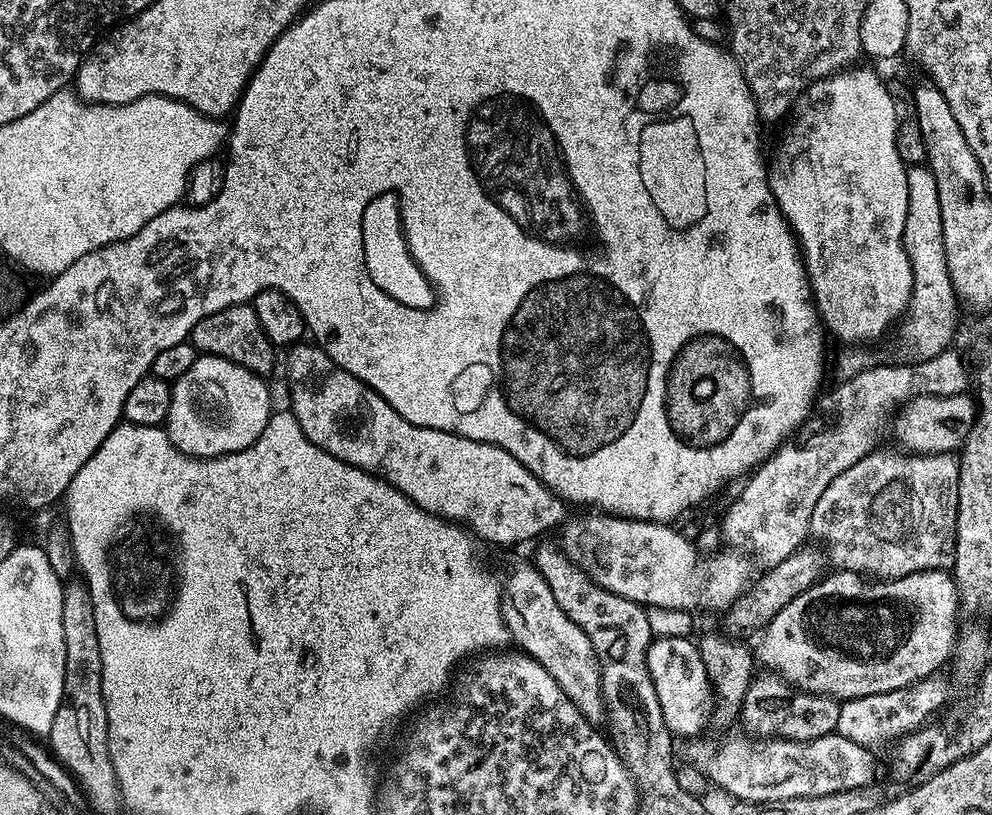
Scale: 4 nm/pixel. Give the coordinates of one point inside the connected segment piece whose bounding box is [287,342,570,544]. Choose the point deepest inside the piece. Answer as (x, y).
(474, 484)

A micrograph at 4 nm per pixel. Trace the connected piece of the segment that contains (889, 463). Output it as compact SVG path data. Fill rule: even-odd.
M874 450L866 458L862 458L858 462L854 462L854 466L850 466L850 470L842 470L842 474L838 474L838 478L834 478L834 482L827 486L822 496L818 499L817 506L814 507L811 535L813 537L821 536L824 540L829 540L827 556L831 563L837 569L845 572L859 572L868 578L879 578L881 580L897 580L911 572L929 572L935 568L948 570L953 567L953 552L955 550L956 530L957 530L957 482L955 480L956 466L955 463L948 462L947 457L937 456L918 456L915 454L905 454L897 452L880 452Z

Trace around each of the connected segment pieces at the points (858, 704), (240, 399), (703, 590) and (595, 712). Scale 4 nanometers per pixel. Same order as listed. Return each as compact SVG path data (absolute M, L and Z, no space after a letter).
M933 674L909 687L887 691L886 694L866 695L843 701L840 705L837 735L850 739L868 751L877 751L888 742L895 743L926 724L934 712L939 713L948 703L950 682L944 674Z
M197 355L194 366L172 384L168 437L188 456L225 456L246 450L266 430L274 405L263 375L246 370L226 358Z
M611 514L592 515L596 516L586 516L582 520L575 520L574 518L563 525L562 533L564 532L564 540L562 539L562 547L564 552L598 586L602 586L606 590L610 590L630 602L647 606L648 608L673 608L674 610L682 610L683 612L693 614L699 614L699 612L720 612L723 608L725 608L725 610L731 609L733 605L745 595L746 589L749 587L748 575L752 572L751 566L748 565L747 559L749 559L749 557L741 554L739 551L727 550L728 552L716 552L713 556L699 556L699 554L696 553L695 546L692 545L682 533L675 532L672 526L669 526L667 523L654 520L629 520L626 516L613 516Z
M534 566L513 570L512 577L506 580L502 588L502 611L504 626L508 630L509 637L513 641L516 639L516 644L520 647L517 649L523 655L538 661L550 674L550 678L554 678L554 682L558 682L558 686L562 686L562 690L572 699L574 706L578 706L581 714L592 725L599 725L599 720L604 720L606 716L604 694L600 685L600 660L594 654L594 646L590 646L588 635L574 622L570 622L566 610L562 610L562 606L558 606L558 601L554 598L550 586L546 586L546 580L538 574L538 570Z

